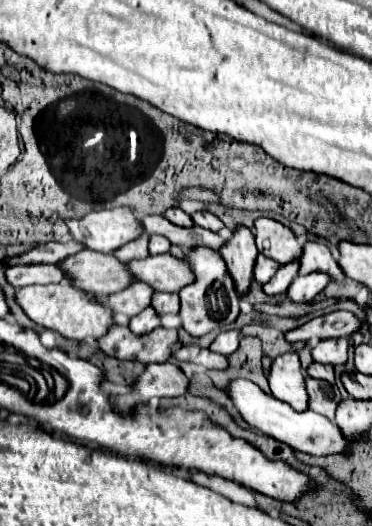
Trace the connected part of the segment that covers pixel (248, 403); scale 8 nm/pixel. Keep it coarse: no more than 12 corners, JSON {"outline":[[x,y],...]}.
{"outline":[[248,379],[228,389],[258,431],[308,455],[348,453],[344,433]]}

